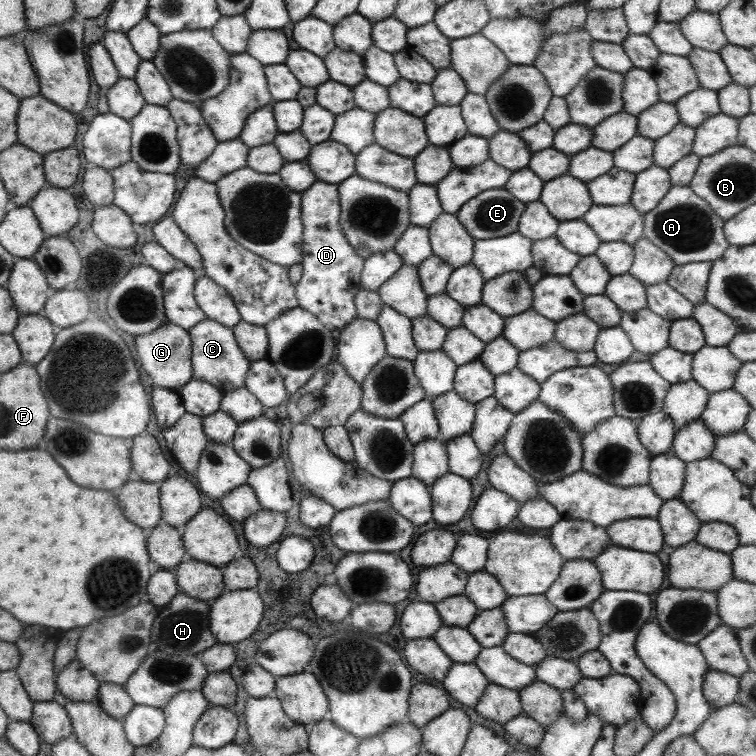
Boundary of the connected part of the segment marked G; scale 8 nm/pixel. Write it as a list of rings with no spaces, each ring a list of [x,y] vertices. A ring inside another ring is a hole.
[[[169,322],[163,323],[148,334],[135,336],[139,364],[151,379],[153,387],[177,390],[192,379],[190,343],[188,332]]]

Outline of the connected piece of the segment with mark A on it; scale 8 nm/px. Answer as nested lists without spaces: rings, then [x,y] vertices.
[[[671,185],[657,206],[643,215],[644,237],[661,249],[675,265],[717,260],[729,245],[723,234],[724,220],[688,186]]]

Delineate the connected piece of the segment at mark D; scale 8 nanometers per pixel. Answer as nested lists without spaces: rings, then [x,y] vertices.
[[[315,181],[300,193],[301,252],[303,253],[301,279],[294,287],[298,307],[312,314],[321,324],[333,329],[343,329],[357,313],[353,298],[360,290],[360,273],[364,258],[353,251],[341,233],[339,225],[339,199],[337,185]]]

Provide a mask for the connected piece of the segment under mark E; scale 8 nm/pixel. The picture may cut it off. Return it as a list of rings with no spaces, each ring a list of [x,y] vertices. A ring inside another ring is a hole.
[[[489,189],[482,190],[477,196],[463,203],[455,217],[471,238],[477,240],[497,238],[517,230],[518,220],[524,208],[525,203],[515,200],[505,189]]]

